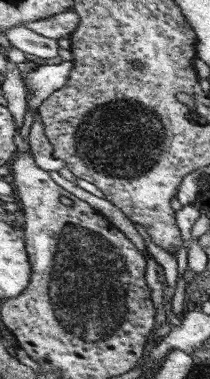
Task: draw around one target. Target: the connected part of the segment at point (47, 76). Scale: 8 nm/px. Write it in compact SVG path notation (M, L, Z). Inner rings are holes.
M62 61L58 65L37 65L22 75L26 89L30 91L30 96L25 98L28 110L25 111L23 122L26 127L34 121L34 113L37 113L40 103L66 83L71 67L71 61Z

